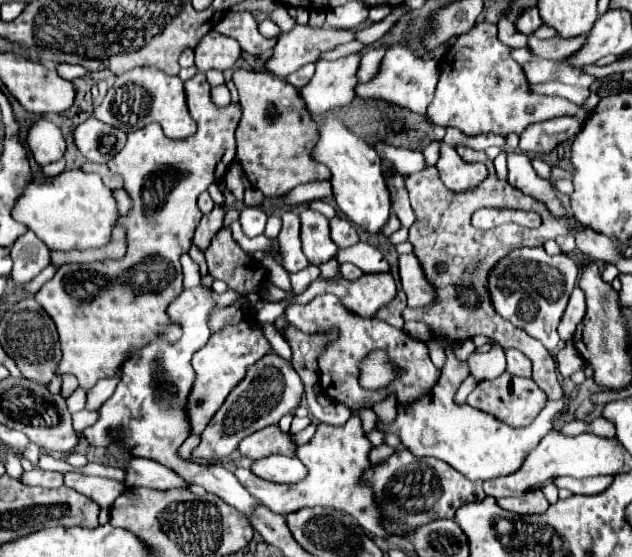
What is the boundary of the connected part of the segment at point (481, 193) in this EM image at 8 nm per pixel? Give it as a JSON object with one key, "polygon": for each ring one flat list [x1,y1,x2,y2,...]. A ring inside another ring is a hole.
{"polygon":[[456,147,456,151,468,163,484,163,490,175,476,189,460,195,448,191,442,185,436,169,424,169,420,173,412,173,406,177,406,189,410,193,410,203,416,215,416,221,408,233,408,241,414,245,414,255,422,261,422,271,426,273,426,279,436,285,436,303,420,308,406,307,402,317,404,321,426,323,432,335,442,337,450,343,474,339,476,335,486,335,498,341,500,347,504,349,514,347,522,351,532,361,534,383,548,395,548,399,560,399,564,393,556,375,556,365,552,355,540,345,540,341,532,339,522,329,514,327,510,321,494,313,494,305,490,301,490,291,486,289,486,281,490,277,490,269,494,269,494,263,498,263,500,257,506,257,506,253,518,247,540,247,548,239,556,239,558,235,570,235,570,221,554,219,540,201,522,195,520,191,512,189,506,181,500,181,486,153,472,151,468,147],[482,207,514,207,514,209,536,211,542,217,542,225,538,229,496,227,496,229,480,231,470,225,470,217,474,211]]}

